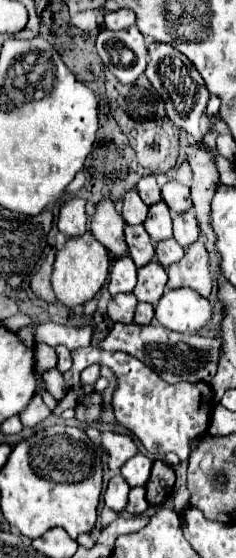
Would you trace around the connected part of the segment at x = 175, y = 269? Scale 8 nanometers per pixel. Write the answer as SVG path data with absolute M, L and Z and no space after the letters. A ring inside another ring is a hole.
M196 241L186 249L186 255L172 265L172 289L190 287L202 297L212 293L212 273L208 267L208 251L202 241Z

